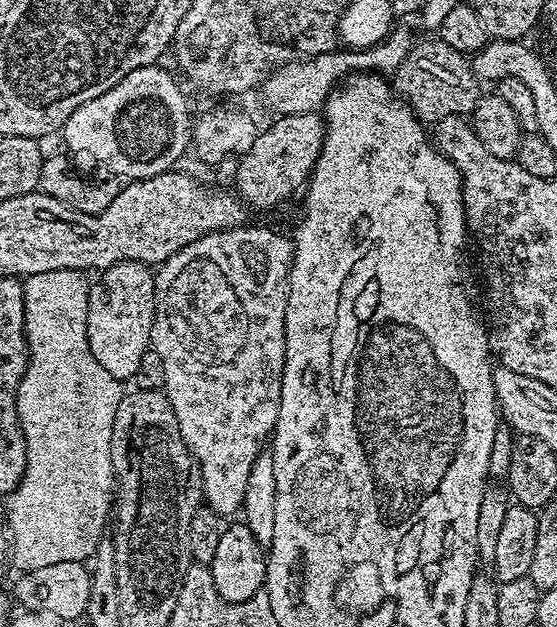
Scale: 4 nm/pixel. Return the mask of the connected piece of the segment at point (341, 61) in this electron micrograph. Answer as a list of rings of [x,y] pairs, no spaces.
[[[397,26],[392,29],[383,42],[369,47],[367,50],[340,49],[325,55],[314,55],[301,58],[279,67],[272,72],[262,84],[264,99],[268,107],[277,116],[293,115],[303,111],[319,112],[328,101],[330,92],[345,77],[357,71],[373,73],[394,73],[406,61],[406,57],[414,49],[414,38],[406,28]]]

